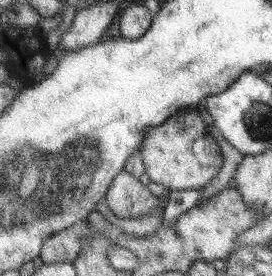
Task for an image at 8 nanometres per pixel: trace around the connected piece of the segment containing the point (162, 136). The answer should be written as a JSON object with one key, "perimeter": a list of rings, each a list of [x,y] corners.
{"perimeter":[[[193,108],[187,113],[173,114],[164,124],[149,129],[140,154],[151,181],[177,191],[201,189],[213,181],[224,165],[224,154],[208,127],[206,119]]]}

